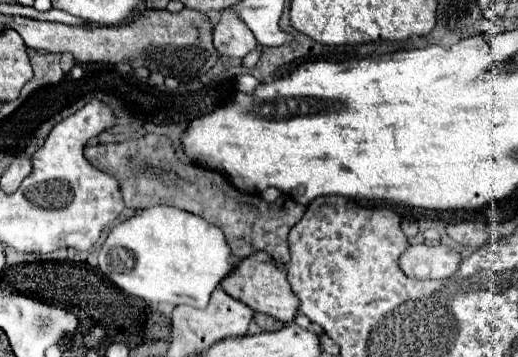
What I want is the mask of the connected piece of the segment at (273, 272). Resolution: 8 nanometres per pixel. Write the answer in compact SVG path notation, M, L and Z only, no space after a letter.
M257 250L251 256L239 260L235 264L235 268L229 272L229 276L225 276L221 280L221 288L241 300L243 304L247 304L249 308L253 308L255 312L265 312L275 316L281 322L291 322L297 314L297 298L291 292L291 286L287 282L287 266L275 262L267 252Z

